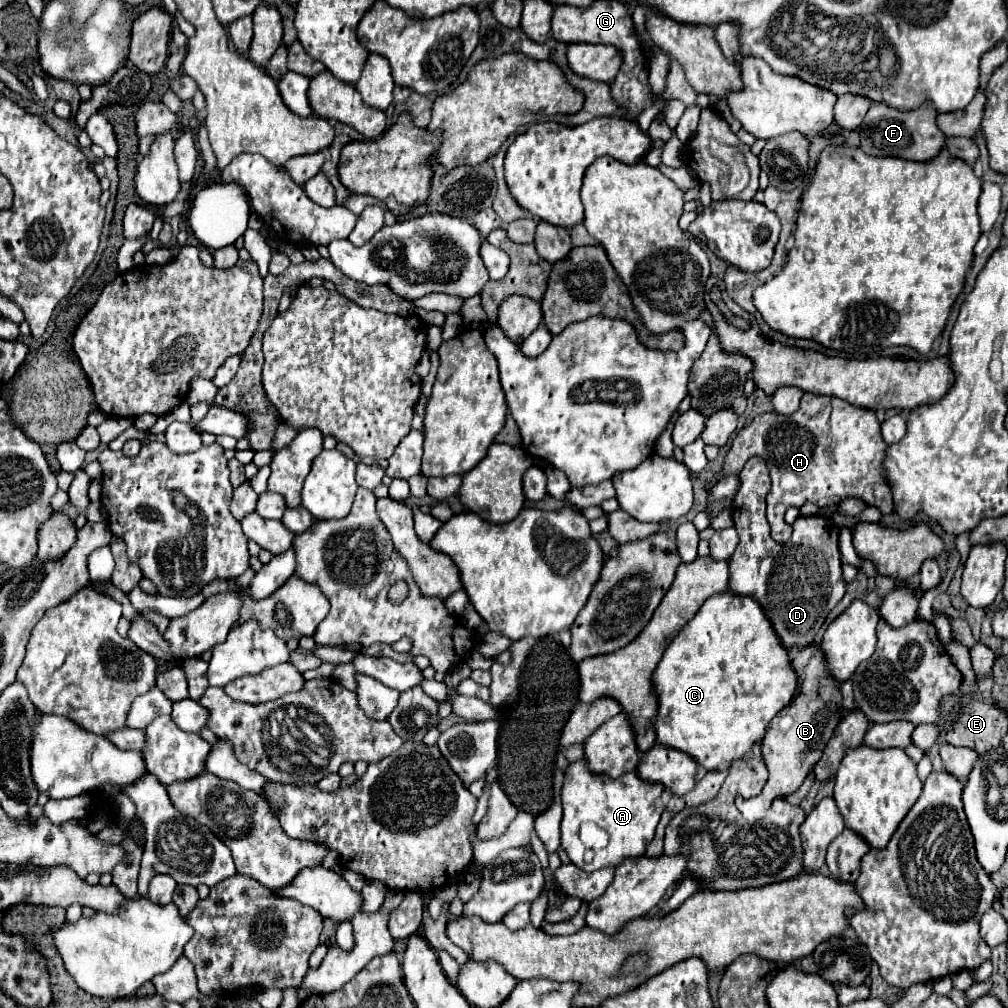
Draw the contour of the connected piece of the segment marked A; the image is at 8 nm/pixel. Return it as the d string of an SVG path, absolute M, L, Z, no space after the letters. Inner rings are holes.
M584 758L570 762L560 792L564 808L562 848L568 858L584 872L594 872L606 866L618 866L624 858L642 856L654 838L664 810L656 808L662 790L662 784L646 782L636 772L612 778L592 772Z

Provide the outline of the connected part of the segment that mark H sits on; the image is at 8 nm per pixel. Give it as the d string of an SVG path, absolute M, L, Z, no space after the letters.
M804 392L800 408L794 414L780 416L766 412L744 426L732 440L718 476L742 470L752 456L764 458L772 476L772 490L768 494L772 538L786 542L792 534L792 526L784 520L790 506L802 506L806 502L830 506L846 498L862 498L868 506L888 506L890 514L894 508L892 488L884 474L886 448L874 410L852 406L834 396Z

